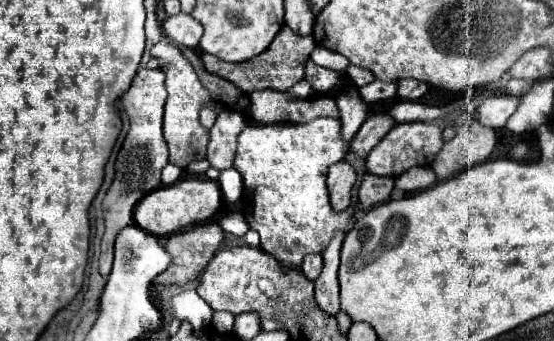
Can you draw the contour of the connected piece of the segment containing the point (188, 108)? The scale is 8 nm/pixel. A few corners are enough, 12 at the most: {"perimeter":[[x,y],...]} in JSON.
{"perimeter":[[165,39],[167,103],[163,133],[169,163],[185,169],[205,159],[209,130],[199,111],[215,107],[181,49]]}

